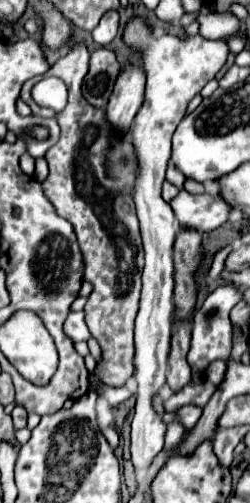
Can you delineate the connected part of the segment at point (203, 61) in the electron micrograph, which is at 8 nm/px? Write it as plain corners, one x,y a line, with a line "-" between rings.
133,16
127,20
123,30
123,42
137,50
143,60
143,70
147,76
145,100
139,108
133,128
131,142
137,156
137,180
133,186
133,202
139,218
141,240
145,250
145,270
143,270
143,290
141,308
135,320
135,378
139,384
135,418
131,424
131,462
135,470
147,470
153,458
163,450
165,424
161,416
151,406
153,396
165,384
169,340
171,340
171,314
173,314
173,242
177,236
177,220
171,206
161,198
161,184
165,182
165,170
171,156
171,136
177,124
187,112
187,104
203,86
215,78
227,60
229,46
225,40
207,40
203,36
179,38
173,34
153,36
149,24

